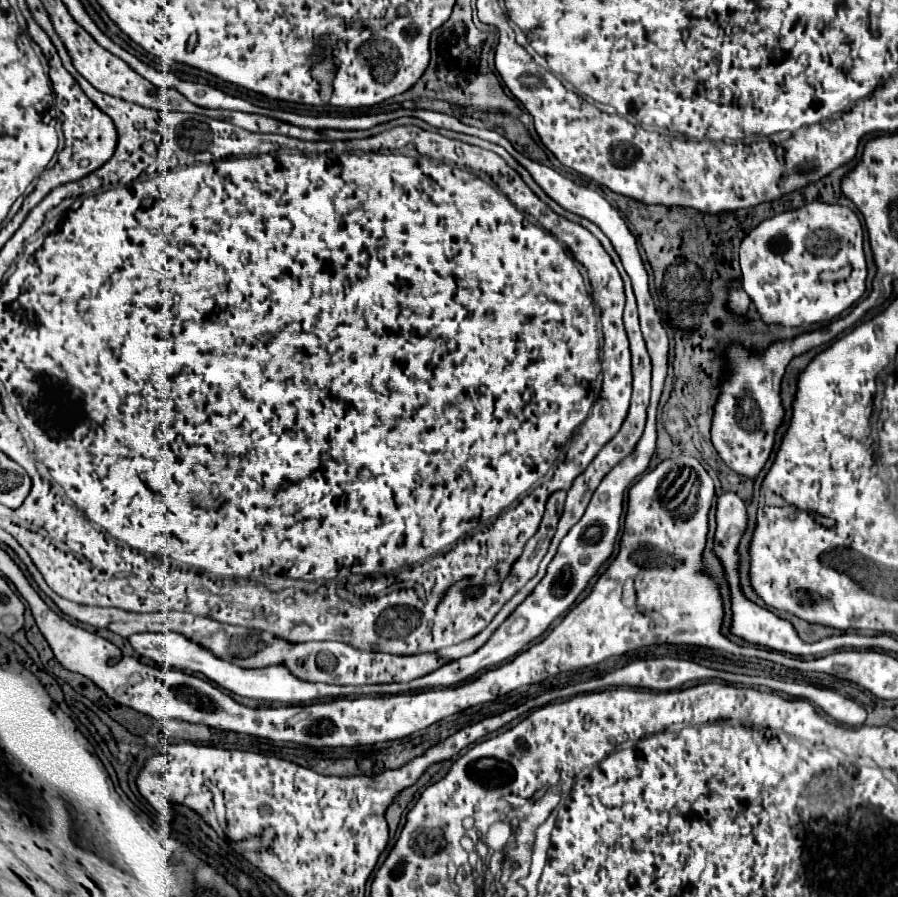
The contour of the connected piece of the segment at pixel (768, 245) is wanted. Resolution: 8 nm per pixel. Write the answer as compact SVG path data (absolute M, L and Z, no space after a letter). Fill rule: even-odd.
M812 202L798 210L782 212L774 218L758 224L740 244L740 268L742 268L742 286L748 292L756 312L768 326L788 326L798 328L802 324L830 322L848 310L854 302L866 292L868 266L862 250L862 224L858 216L844 206L832 206L824 202ZM840 268L848 270L844 278L818 278L820 272L836 272Z

